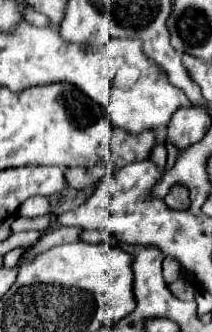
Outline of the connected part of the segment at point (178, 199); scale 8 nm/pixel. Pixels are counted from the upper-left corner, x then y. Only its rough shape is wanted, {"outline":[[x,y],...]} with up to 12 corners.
{"outline":[[175,184],[165,196],[169,208],[189,208],[189,190]]}

